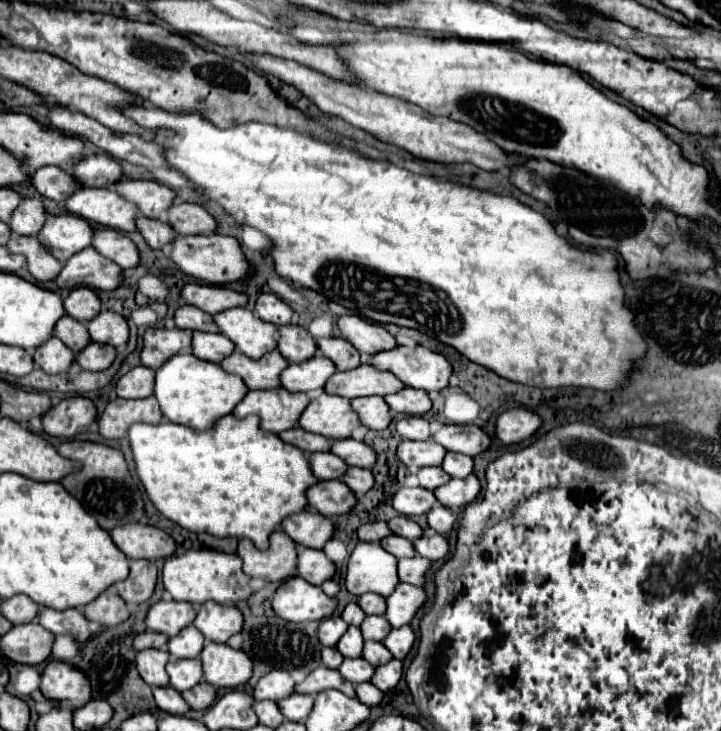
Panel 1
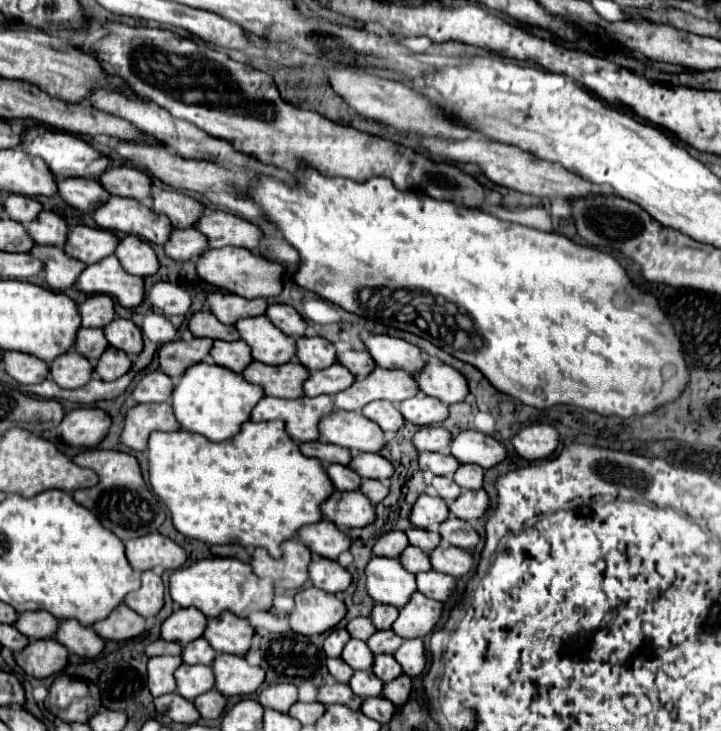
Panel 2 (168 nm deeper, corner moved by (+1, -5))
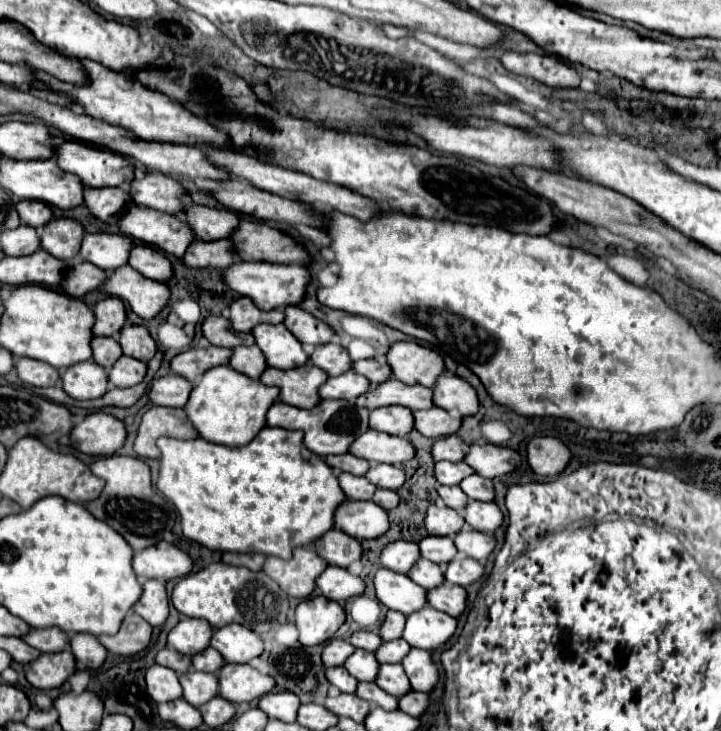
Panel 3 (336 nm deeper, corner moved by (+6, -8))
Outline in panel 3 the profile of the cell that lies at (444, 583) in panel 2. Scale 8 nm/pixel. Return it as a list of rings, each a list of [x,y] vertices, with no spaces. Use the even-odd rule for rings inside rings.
[[[441,585],[437,589],[427,591],[427,601],[431,607],[451,615],[459,617],[467,607],[467,591],[459,585]]]

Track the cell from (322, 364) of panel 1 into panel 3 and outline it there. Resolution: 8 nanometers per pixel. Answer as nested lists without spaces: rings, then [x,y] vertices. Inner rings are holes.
[[[347,371],[339,377],[331,377],[327,379],[327,383],[319,389],[319,395],[323,399],[347,399],[353,401],[361,395],[365,395],[365,391],[369,391],[371,383],[369,379],[365,379],[363,375],[357,375],[355,371]]]

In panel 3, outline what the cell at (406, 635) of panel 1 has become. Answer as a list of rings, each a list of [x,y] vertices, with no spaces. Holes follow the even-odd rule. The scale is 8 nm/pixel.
[[[411,649],[411,653],[403,659],[403,669],[411,681],[413,691],[431,693],[439,681],[439,669],[431,659],[429,651],[423,649]]]

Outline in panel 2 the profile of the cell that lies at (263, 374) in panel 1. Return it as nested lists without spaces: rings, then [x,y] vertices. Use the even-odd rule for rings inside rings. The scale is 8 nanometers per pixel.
[[[290,360],[280,366],[268,366],[262,362],[250,362],[242,370],[242,378],[250,384],[258,384],[264,390],[264,396],[274,398],[300,398],[302,382],[310,372],[298,362]]]

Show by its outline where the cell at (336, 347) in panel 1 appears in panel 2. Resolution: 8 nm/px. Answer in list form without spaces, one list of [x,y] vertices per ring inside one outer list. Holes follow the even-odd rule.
[[[346,350],[346,352],[338,352],[336,360],[338,360],[338,364],[346,366],[356,378],[360,378],[360,376],[364,378],[374,368],[374,362],[372,362],[372,358],[370,358],[368,352]]]

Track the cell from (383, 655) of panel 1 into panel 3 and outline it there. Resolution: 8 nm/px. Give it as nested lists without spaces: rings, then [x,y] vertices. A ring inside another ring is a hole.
[[[381,665],[377,685],[395,697],[401,697],[405,695],[405,691],[411,691],[411,683],[401,665]]]

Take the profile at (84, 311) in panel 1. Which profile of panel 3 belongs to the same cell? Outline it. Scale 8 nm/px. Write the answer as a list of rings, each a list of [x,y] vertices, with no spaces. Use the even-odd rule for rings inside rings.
[[[107,297],[103,301],[99,301],[95,305],[95,327],[93,333],[95,335],[107,335],[107,337],[115,337],[115,333],[125,325],[127,321],[127,311],[125,311],[125,303],[117,297]]]

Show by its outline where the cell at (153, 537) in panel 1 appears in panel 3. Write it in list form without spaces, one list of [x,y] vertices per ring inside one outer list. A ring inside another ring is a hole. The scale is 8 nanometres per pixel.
[[[159,541],[157,545],[133,555],[133,569],[139,579],[181,579],[191,573],[193,561],[179,547]]]

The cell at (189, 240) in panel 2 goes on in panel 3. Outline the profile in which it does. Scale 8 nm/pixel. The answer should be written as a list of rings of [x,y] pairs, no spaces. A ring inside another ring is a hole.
[[[229,239],[221,241],[193,241],[183,257],[187,267],[197,267],[197,269],[225,269],[225,265],[239,261],[229,255]]]

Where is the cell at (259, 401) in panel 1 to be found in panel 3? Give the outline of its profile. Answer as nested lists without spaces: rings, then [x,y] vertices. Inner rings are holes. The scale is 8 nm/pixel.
[[[277,401],[267,413],[267,425],[283,427],[283,429],[299,429],[305,433],[305,447],[315,451],[317,455],[341,455],[349,453],[349,447],[357,435],[363,435],[369,429],[369,409],[359,407],[351,401],[321,401],[313,409],[297,409],[293,405]]]

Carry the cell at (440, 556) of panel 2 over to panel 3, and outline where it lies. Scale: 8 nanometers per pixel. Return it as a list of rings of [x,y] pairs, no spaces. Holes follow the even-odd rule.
[[[459,555],[453,559],[453,563],[447,565],[445,569],[445,579],[453,585],[467,587],[475,581],[479,581],[485,575],[485,567],[479,561],[473,561],[465,555]]]

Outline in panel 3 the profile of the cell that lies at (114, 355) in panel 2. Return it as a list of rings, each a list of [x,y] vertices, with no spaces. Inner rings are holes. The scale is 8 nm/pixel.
[[[121,357],[113,369],[109,371],[109,383],[113,387],[133,387],[137,383],[141,383],[147,375],[147,363],[145,361],[137,361],[133,357]]]

